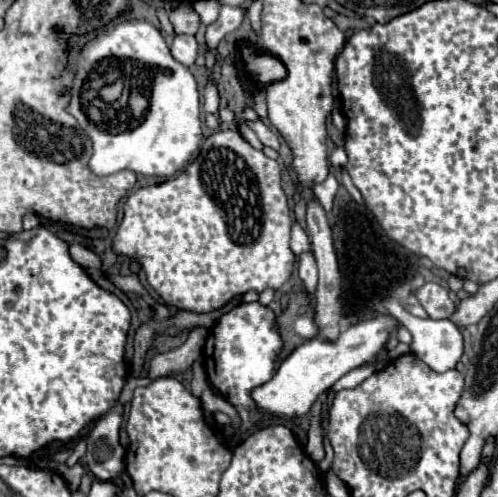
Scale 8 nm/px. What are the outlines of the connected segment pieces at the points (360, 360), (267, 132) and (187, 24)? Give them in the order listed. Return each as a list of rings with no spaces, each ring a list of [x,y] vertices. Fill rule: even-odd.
[[[377,313],[371,319],[363,319],[355,325],[349,325],[343,329],[337,337],[337,341],[325,341],[325,339],[309,339],[301,343],[277,369],[275,377],[267,381],[265,385],[253,389],[253,399],[259,405],[259,409],[265,409],[267,413],[287,415],[287,417],[301,417],[311,411],[313,403],[321,393],[331,389],[335,381],[339,381],[345,373],[373,361],[381,349],[385,349],[391,335],[397,333],[399,321],[391,317],[389,313]]]
[[[255,119],[255,121],[249,121],[247,125],[255,131],[255,135],[259,137],[259,141],[261,141],[263,145],[273,147],[273,149],[279,149],[279,137],[277,137],[277,133],[275,133],[265,121]]]
[[[183,3],[181,9],[171,11],[169,19],[171,19],[177,35],[195,35],[199,29],[199,15],[195,13],[191,3]]]

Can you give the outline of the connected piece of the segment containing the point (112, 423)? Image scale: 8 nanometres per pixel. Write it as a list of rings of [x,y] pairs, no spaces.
[[[117,403],[107,415],[95,421],[87,435],[85,465],[99,481],[115,481],[125,471],[125,449],[119,443],[123,405]]]

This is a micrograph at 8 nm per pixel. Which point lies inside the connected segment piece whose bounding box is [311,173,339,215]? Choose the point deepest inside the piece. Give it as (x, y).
(325, 192)

